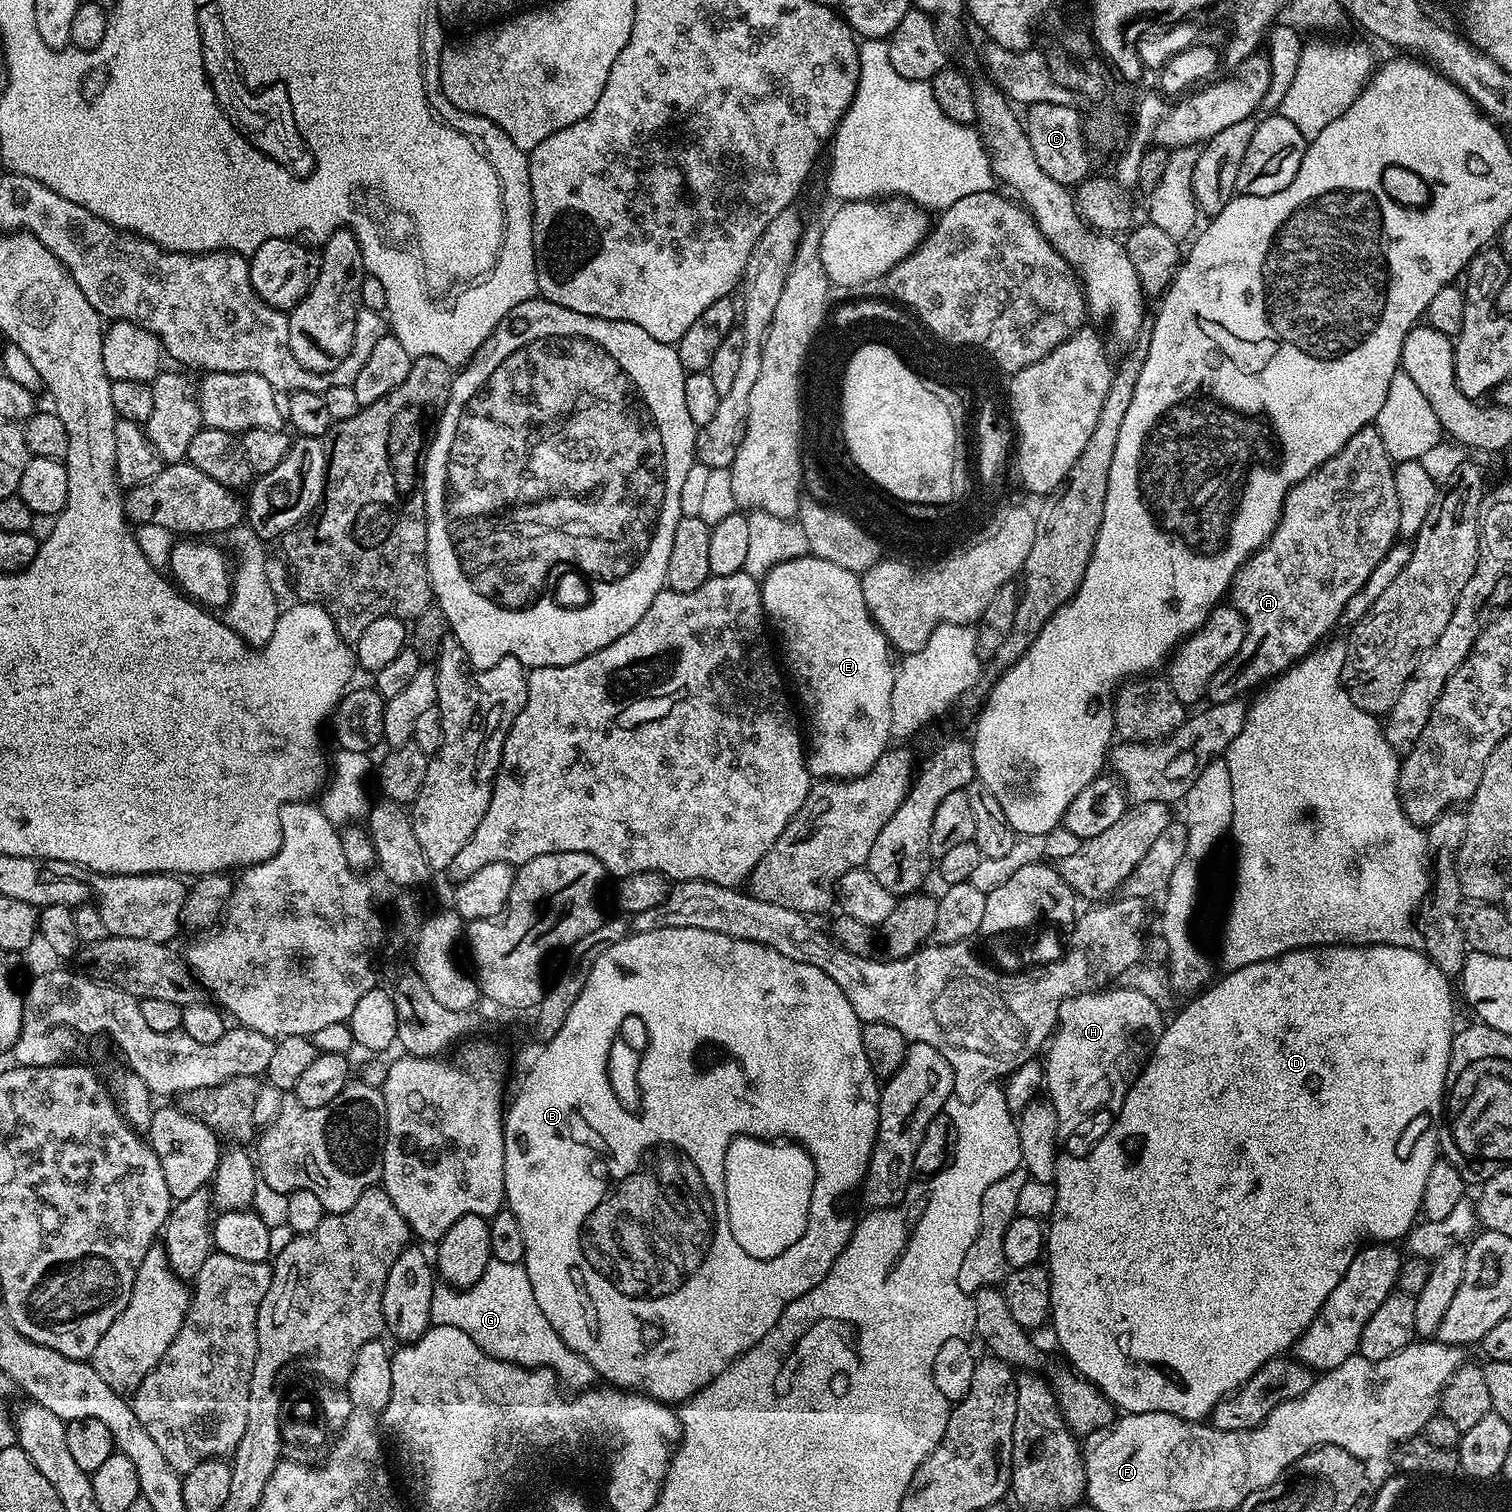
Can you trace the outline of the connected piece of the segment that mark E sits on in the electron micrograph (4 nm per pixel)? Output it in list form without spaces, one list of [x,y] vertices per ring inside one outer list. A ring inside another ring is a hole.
[[[809,554],[800,556],[796,560],[783,560],[780,564],[775,564],[762,581],[762,595],[767,619],[770,621],[771,627],[772,624],[776,627],[776,632],[780,635],[780,644],[784,647],[784,656],[788,659],[788,668],[792,671],[793,678],[796,679],[797,690],[804,695],[804,704],[808,707],[809,718],[812,719],[812,744],[810,740],[810,747],[806,752],[809,772],[821,781],[850,780],[853,776],[866,774],[876,765],[880,755],[888,751],[890,741],[893,739],[892,723],[890,722],[890,694],[892,693],[894,664],[893,661],[888,661],[888,652],[890,653],[888,639],[880,633],[880,629],[876,627],[872,615],[868,612],[862,594],[860,577],[834,562],[826,562],[822,558]]]

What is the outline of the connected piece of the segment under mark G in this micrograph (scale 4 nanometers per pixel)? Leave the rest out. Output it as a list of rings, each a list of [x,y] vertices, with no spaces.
[[[491,1259],[482,1278],[469,1288],[458,1289],[450,1284],[437,1283],[432,1290],[430,1320],[433,1325],[454,1326],[470,1334],[474,1343],[489,1356],[525,1368],[551,1370],[565,1385],[573,1384],[576,1390],[583,1389],[583,1384],[593,1379],[594,1373],[587,1360],[569,1350],[554,1326],[546,1322],[546,1314],[542,1314],[534,1299],[534,1290],[530,1290],[530,1278],[523,1263]]]

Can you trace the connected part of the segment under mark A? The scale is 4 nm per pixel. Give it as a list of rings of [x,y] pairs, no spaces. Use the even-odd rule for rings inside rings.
[[[1369,426],[1358,430],[1358,434],[1351,436],[1346,442],[1346,446],[1342,446],[1342,450],[1338,450],[1338,454],[1331,456],[1326,463],[1313,470],[1305,480],[1298,482],[1290,489],[1284,499],[1284,509],[1280,511],[1280,521],[1276,523],[1276,531],[1248,559],[1247,564],[1243,564],[1237,570],[1236,577],[1232,579],[1230,604],[1231,607],[1237,608],[1240,615],[1244,617],[1244,641],[1238,650],[1238,654],[1234,654],[1231,662],[1226,666],[1222,666],[1222,670],[1218,670],[1218,674],[1214,674],[1214,678],[1208,683],[1207,699],[1212,704],[1221,704],[1227,700],[1243,697],[1245,695],[1243,692],[1248,692],[1251,688],[1258,687],[1267,676],[1270,676],[1269,678],[1276,678],[1287,672],[1293,664],[1297,664],[1299,660],[1304,659],[1305,656],[1312,652],[1325,639],[1323,636],[1335,626],[1340,616],[1342,618],[1345,615],[1350,598],[1354,598],[1354,594],[1358,594],[1366,580],[1374,574],[1374,568],[1382,562],[1382,558],[1386,558],[1386,554],[1391,550],[1393,544],[1397,543],[1399,536],[1399,498],[1398,490],[1395,489],[1394,461],[1392,456],[1387,452],[1386,442],[1380,436],[1378,428],[1376,426]]]

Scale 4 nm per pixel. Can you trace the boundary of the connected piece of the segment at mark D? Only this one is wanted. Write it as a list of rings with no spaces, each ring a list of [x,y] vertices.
[[[1337,944],[1337,945],[1335,945],[1335,946],[1313,946],[1313,947],[1311,947],[1311,948],[1297,948],[1297,949],[1296,949],[1296,951],[1295,951],[1295,952],[1284,952],[1284,953],[1282,953],[1282,955],[1281,955],[1281,956],[1275,956],[1275,957],[1274,957],[1274,958],[1273,958],[1273,959],[1272,959],[1272,960],[1263,960],[1263,961],[1262,961],[1262,962],[1254,962],[1254,963],[1253,963],[1253,964],[1251,964],[1251,965],[1250,965],[1250,966],[1242,966],[1242,967],[1241,967],[1241,968],[1233,968],[1233,969],[1231,969],[1231,970],[1228,970],[1228,971],[1225,971],[1225,972],[1224,972],[1224,973],[1223,973],[1223,974],[1224,974],[1224,975],[1225,975],[1225,976],[1224,976],[1224,977],[1222,977],[1222,978],[1221,978],[1221,980],[1220,980],[1220,981],[1218,981],[1218,982],[1217,982],[1217,984],[1216,984],[1216,985],[1214,985],[1214,986],[1213,986],[1213,988],[1208,988],[1208,987],[1205,987],[1205,988],[1204,988],[1204,989],[1203,989],[1203,991],[1201,991],[1201,992],[1200,992],[1200,993],[1199,993],[1199,995],[1200,995],[1200,994],[1201,994],[1201,996],[1200,996],[1200,997],[1198,997],[1198,998],[1197,998],[1197,1000],[1192,1000],[1192,1001],[1190,1001],[1190,1002],[1189,1002],[1189,1004],[1188,1004],[1188,1005],[1186,1005],[1186,1006],[1185,1006],[1185,1008],[1184,1008],[1184,1009],[1182,1009],[1182,1010],[1181,1010],[1181,1012],[1180,1012],[1180,1013],[1178,1013],[1178,1014],[1177,1014],[1177,1016],[1176,1016],[1176,1017],[1174,1017],[1174,1018],[1173,1018],[1173,1020],[1171,1020],[1171,1019],[1169,1019],[1169,1020],[1168,1020],[1168,1021],[1167,1021],[1167,1024],[1166,1024],[1166,1027],[1165,1027],[1165,1030],[1164,1030],[1164,1032],[1163,1032],[1163,1033],[1162,1033],[1162,1034],[1161,1034],[1161,1035],[1160,1035],[1160,1036],[1159,1036],[1159,1037],[1158,1037],[1158,1039],[1157,1039],[1157,1041],[1156,1041],[1156,1043],[1155,1043],[1155,1045],[1154,1045],[1154,1047],[1153,1047],[1153,1049],[1152,1049],[1152,1051],[1151,1051],[1151,1053],[1150,1053],[1150,1055],[1149,1055],[1149,1056],[1148,1056],[1148,1057],[1147,1057],[1147,1060],[1146,1060],[1146,1063],[1145,1063],[1145,1064],[1144,1064],[1144,1065],[1143,1065],[1143,1067],[1141,1067],[1141,1070],[1140,1070],[1140,1074],[1139,1074],[1139,1076],[1137,1076],[1137,1077],[1136,1077],[1136,1081],[1134,1081],[1134,1082],[1133,1082],[1133,1084],[1132,1084],[1132,1087],[1131,1087],[1131,1088],[1129,1088],[1129,1089],[1128,1089],[1128,1093],[1126,1093],[1126,1095],[1125,1095],[1125,1096],[1124,1096],[1124,1097],[1123,1097],[1123,1098],[1122,1098],[1122,1103],[1121,1103],[1121,1104],[1124,1104],[1124,1105],[1122,1105],[1122,1106],[1121,1106],[1121,1108],[1120,1108],[1120,1113],[1118,1113],[1118,1114],[1117,1114],[1117,1116],[1116,1116],[1116,1121],[1114,1121],[1114,1122],[1113,1122],[1113,1124],[1112,1124],[1112,1125],[1110,1125],[1110,1126],[1109,1126],[1109,1128],[1108,1128],[1108,1133],[1106,1133],[1106,1134],[1105,1134],[1105,1136],[1104,1136],[1104,1137],[1102,1137],[1102,1138],[1101,1138],[1101,1140],[1100,1140],[1100,1141],[1098,1141],[1098,1142],[1097,1142],[1097,1144],[1096,1144],[1096,1145],[1094,1145],[1094,1146],[1093,1146],[1093,1148],[1092,1148],[1092,1149],[1090,1149],[1090,1150],[1089,1150],[1089,1152],[1088,1152],[1088,1153],[1086,1153],[1086,1154],[1085,1154],[1085,1156],[1064,1156],[1064,1155],[1061,1155],[1061,1156],[1060,1156],[1060,1157],[1059,1157],[1059,1159],[1057,1159],[1057,1161],[1056,1161],[1056,1179],[1055,1179],[1055,1181],[1054,1181],[1054,1183],[1055,1183],[1055,1186],[1056,1186],[1056,1201],[1055,1201],[1055,1202],[1054,1202],[1054,1210],[1053,1210],[1053,1211],[1052,1211],[1052,1215],[1051,1215],[1051,1217],[1050,1217],[1050,1219],[1049,1219],[1049,1220],[1048,1220],[1048,1221],[1047,1221],[1047,1224],[1046,1224],[1046,1267],[1047,1267],[1047,1270],[1048,1270],[1048,1277],[1049,1277],[1049,1278],[1050,1278],[1050,1282],[1051,1282],[1051,1283],[1052,1283],[1052,1285],[1051,1285],[1051,1286],[1050,1286],[1050,1298],[1051,1298],[1051,1299],[1052,1299],[1052,1310],[1051,1310],[1051,1313],[1050,1313],[1050,1325],[1051,1325],[1051,1324],[1052,1324],[1052,1328],[1053,1328],[1053,1330],[1054,1330],[1054,1331],[1056,1331],[1056,1340],[1057,1340],[1057,1342],[1058,1342],[1058,1343],[1060,1343],[1060,1346],[1061,1346],[1061,1348],[1062,1348],[1062,1349],[1063,1349],[1063,1350],[1064,1350],[1064,1352],[1065,1352],[1065,1354],[1066,1354],[1066,1355],[1068,1355],[1068,1360],[1069,1360],[1069,1362],[1070,1362],[1070,1363],[1072,1363],[1072,1364],[1073,1364],[1073,1365],[1072,1365],[1072,1364],[1069,1364],[1069,1365],[1071,1365],[1071,1367],[1072,1367],[1072,1368],[1073,1368],[1073,1369],[1075,1369],[1075,1371],[1076,1371],[1076,1372],[1077,1372],[1077,1373],[1079,1373],[1079,1375],[1081,1375],[1081,1376],[1083,1376],[1083,1377],[1084,1377],[1084,1379],[1086,1379],[1086,1380],[1088,1380],[1088,1381],[1089,1381],[1089,1382],[1091,1382],[1091,1384],[1093,1384],[1093,1385],[1094,1385],[1094,1387],[1095,1387],[1095,1388],[1097,1388],[1097,1389],[1098,1389],[1098,1391],[1099,1391],[1099,1392],[1101,1392],[1101,1393],[1102,1393],[1102,1394],[1103,1394],[1103,1396],[1105,1396],[1105,1398],[1107,1398],[1107,1399],[1108,1399],[1108,1400],[1111,1400],[1111,1401],[1112,1401],[1112,1403],[1113,1403],[1113,1405],[1115,1405],[1115,1407],[1116,1407],[1116,1408],[1117,1408],[1117,1409],[1119,1409],[1119,1411],[1120,1411],[1120,1412],[1121,1412],[1121,1413],[1124,1413],[1124,1414],[1131,1414],[1131,1413],[1133,1413],[1133,1412],[1169,1412],[1169,1413],[1170,1413],[1170,1415],[1171,1415],[1171,1416],[1177,1416],[1177,1417],[1178,1417],[1178,1418],[1182,1418],[1182,1419],[1183,1419],[1183,1420],[1190,1420],[1190,1421],[1193,1421],[1193,1422],[1200,1422],[1200,1421],[1203,1421],[1203,1420],[1204,1420],[1204,1419],[1205,1419],[1205,1418],[1208,1418],[1208,1417],[1211,1417],[1211,1415],[1212,1415],[1212,1407],[1213,1407],[1213,1406],[1214,1406],[1214,1405],[1216,1405],[1216,1404],[1217,1404],[1217,1403],[1218,1403],[1218,1401],[1219,1401],[1219,1400],[1223,1400],[1223,1399],[1224,1399],[1224,1397],[1225,1397],[1225,1396],[1231,1396],[1231,1395],[1232,1395],[1232,1393],[1233,1393],[1233,1392],[1235,1392],[1235,1391],[1236,1391],[1236,1389],[1237,1389],[1237,1388],[1239,1388],[1239,1387],[1240,1387],[1240,1385],[1242,1385],[1242,1384],[1247,1384],[1247,1382],[1248,1382],[1248,1380],[1249,1380],[1249,1378],[1251,1378],[1251,1376],[1252,1376],[1252,1375],[1253,1375],[1253,1374],[1254,1374],[1254,1373],[1256,1373],[1256,1371],[1257,1371],[1257,1370],[1259,1370],[1259,1369],[1260,1369],[1260,1368],[1263,1368],[1263,1367],[1265,1367],[1265,1365],[1267,1365],[1267,1364],[1268,1364],[1268,1363],[1269,1363],[1269,1362],[1272,1362],[1272,1361],[1275,1361],[1275,1360],[1276,1360],[1276,1359],[1277,1359],[1277,1357],[1279,1357],[1279,1356],[1280,1356],[1280,1355],[1281,1355],[1281,1354],[1284,1354],[1284,1353],[1287,1353],[1287,1352],[1284,1352],[1284,1351],[1286,1351],[1286,1350],[1287,1350],[1287,1348],[1288,1348],[1288,1351],[1289,1351],[1289,1349],[1291,1349],[1291,1348],[1292,1348],[1292,1347],[1293,1347],[1293,1345],[1295,1345],[1295,1343],[1296,1343],[1296,1339],[1297,1339],[1297,1338],[1298,1338],[1298,1337],[1300,1337],[1300,1334],[1301,1334],[1301,1333],[1302,1333],[1302,1332],[1304,1332],[1304,1331],[1305,1331],[1305,1330],[1306,1330],[1306,1329],[1307,1329],[1307,1328],[1308,1328],[1308,1327],[1309,1327],[1309,1326],[1310,1326],[1310,1322],[1311,1322],[1311,1321],[1312,1321],[1312,1319],[1313,1319],[1313,1318],[1314,1318],[1314,1317],[1315,1317],[1315,1316],[1316,1316],[1316,1315],[1317,1315],[1317,1314],[1318,1314],[1318,1310],[1319,1310],[1319,1309],[1320,1309],[1320,1307],[1321,1307],[1321,1306],[1322,1306],[1322,1305],[1324,1305],[1324,1303],[1325,1303],[1325,1302],[1326,1302],[1326,1298],[1330,1298],[1330,1294],[1331,1294],[1331,1293],[1332,1293],[1332,1291],[1333,1291],[1333,1290],[1334,1290],[1334,1286],[1338,1286],[1338,1282],[1339,1282],[1339,1281],[1340,1281],[1340,1279],[1342,1279],[1342,1277],[1343,1277],[1343,1276],[1344,1276],[1344,1275],[1345,1275],[1345,1274],[1346,1274],[1346,1270],[1347,1270],[1347,1269],[1348,1269],[1348,1267],[1349,1267],[1349,1266],[1350,1266],[1350,1262],[1351,1262],[1351,1261],[1352,1261],[1352,1259],[1353,1259],[1353,1258],[1355,1258],[1355,1256],[1356,1256],[1356,1254],[1357,1254],[1357,1251],[1358,1251],[1358,1245],[1359,1245],[1359,1244],[1360,1244],[1360,1243],[1361,1243],[1361,1241],[1360,1241],[1360,1242],[1359,1242],[1359,1240],[1360,1240],[1360,1236],[1364,1236],[1364,1235],[1368,1235],[1368,1236],[1369,1236],[1369,1238],[1370,1238],[1370,1239],[1369,1239],[1369,1241],[1372,1241],[1372,1242],[1396,1242],[1396,1239],[1398,1239],[1398,1238],[1399,1238],[1399,1236],[1400,1236],[1400,1239],[1401,1239],[1401,1238],[1404,1238],[1404,1237],[1407,1237],[1407,1235],[1408,1235],[1408,1233],[1409,1233],[1409,1231],[1410,1231],[1410,1229],[1411,1229],[1411,1228],[1412,1228],[1412,1227],[1413,1227],[1413,1225],[1415,1225],[1415,1224],[1416,1224],[1416,1223],[1417,1223],[1417,1220],[1418,1220],[1418,1217],[1419,1217],[1419,1216],[1420,1216],[1420,1215],[1421,1215],[1421,1212],[1422,1212],[1422,1209],[1421,1209],[1421,1206],[1420,1206],[1420,1203],[1421,1203],[1421,1202],[1422,1202],[1422,1194],[1423,1194],[1423,1193],[1424,1193],[1424,1191],[1425,1191],[1425,1190],[1426,1190],[1426,1177],[1427,1177],[1427,1176],[1428,1176],[1428,1175],[1429,1175],[1429,1174],[1430,1174],[1430,1166],[1434,1166],[1434,1162],[1435,1162],[1435,1161],[1436,1161],[1436,1160],[1437,1160],[1437,1158],[1438,1158],[1438,1149],[1439,1149],[1439,1148],[1440,1148],[1440,1147],[1441,1147],[1441,1144],[1442,1144],[1442,1132],[1441,1132],[1441,1128],[1442,1128],[1442,1117],[1443,1117],[1443,1116],[1444,1116],[1444,1115],[1445,1115],[1445,1112],[1446,1112],[1446,1085],[1447,1085],[1447,1083],[1448,1083],[1448,1063],[1449,1063],[1449,1062],[1450,1062],[1450,1054],[1451,1054],[1451,1053],[1452,1053],[1452,1038],[1453,1038],[1453,1035],[1454,1035],[1454,1027],[1453,1027],[1453,1028],[1452,1028],[1452,988],[1451,988],[1451,986],[1450,986],[1450,985],[1448,985],[1448,984],[1451,984],[1451,983],[1450,983],[1450,980],[1449,980],[1449,977],[1447,977],[1447,976],[1444,976],[1444,975],[1442,975],[1442,974],[1441,974],[1441,973],[1440,973],[1440,972],[1439,972],[1439,971],[1438,971],[1438,970],[1437,970],[1437,968],[1436,968],[1436,965],[1435,965],[1435,964],[1433,964],[1433,963],[1432,963],[1432,961],[1431,961],[1431,960],[1429,960],[1429,959],[1428,959],[1428,957],[1427,957],[1427,956],[1425,956],[1425,955],[1424,955],[1424,953],[1423,953],[1423,951],[1420,951],[1420,950],[1417,950],[1417,949],[1415,949],[1415,948],[1399,948],[1399,947],[1398,947],[1398,946],[1390,946],[1390,945],[1389,945],[1389,944],[1370,944],[1370,945],[1367,945],[1367,946],[1349,946],[1349,945],[1347,945],[1347,944]]]

